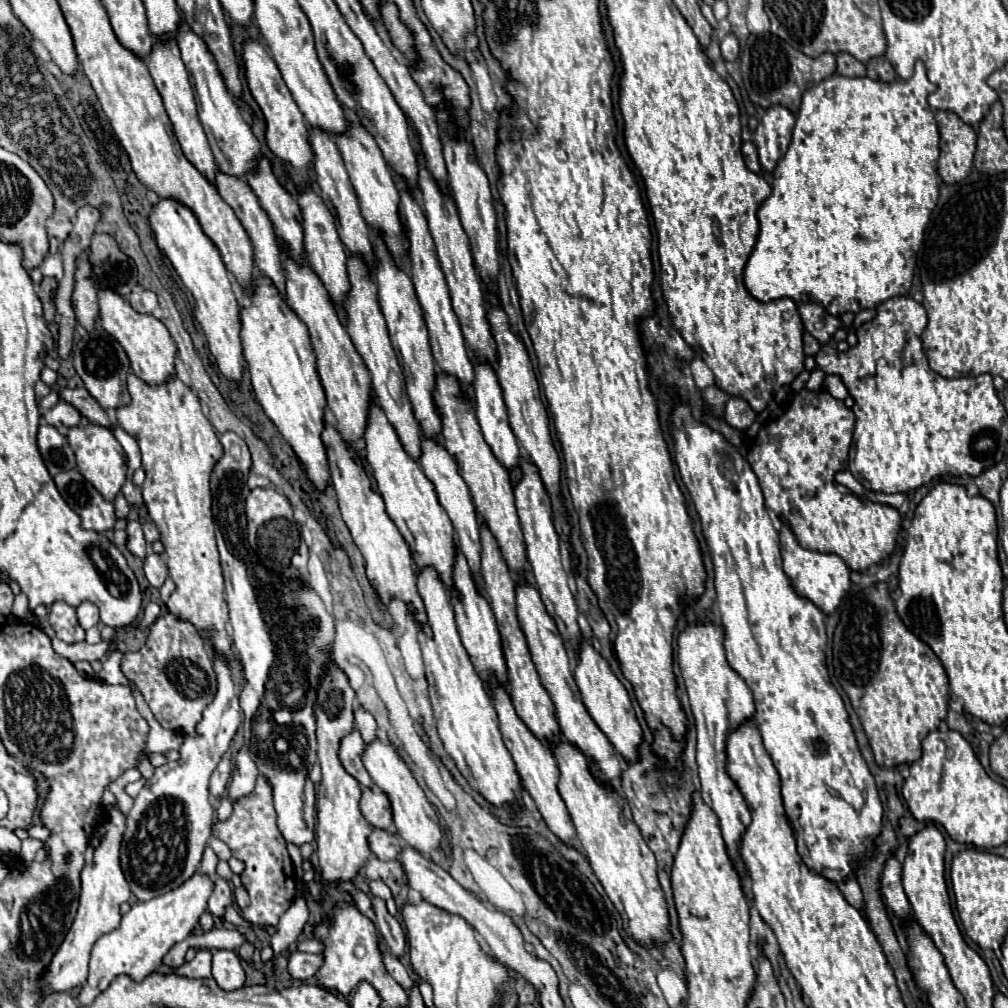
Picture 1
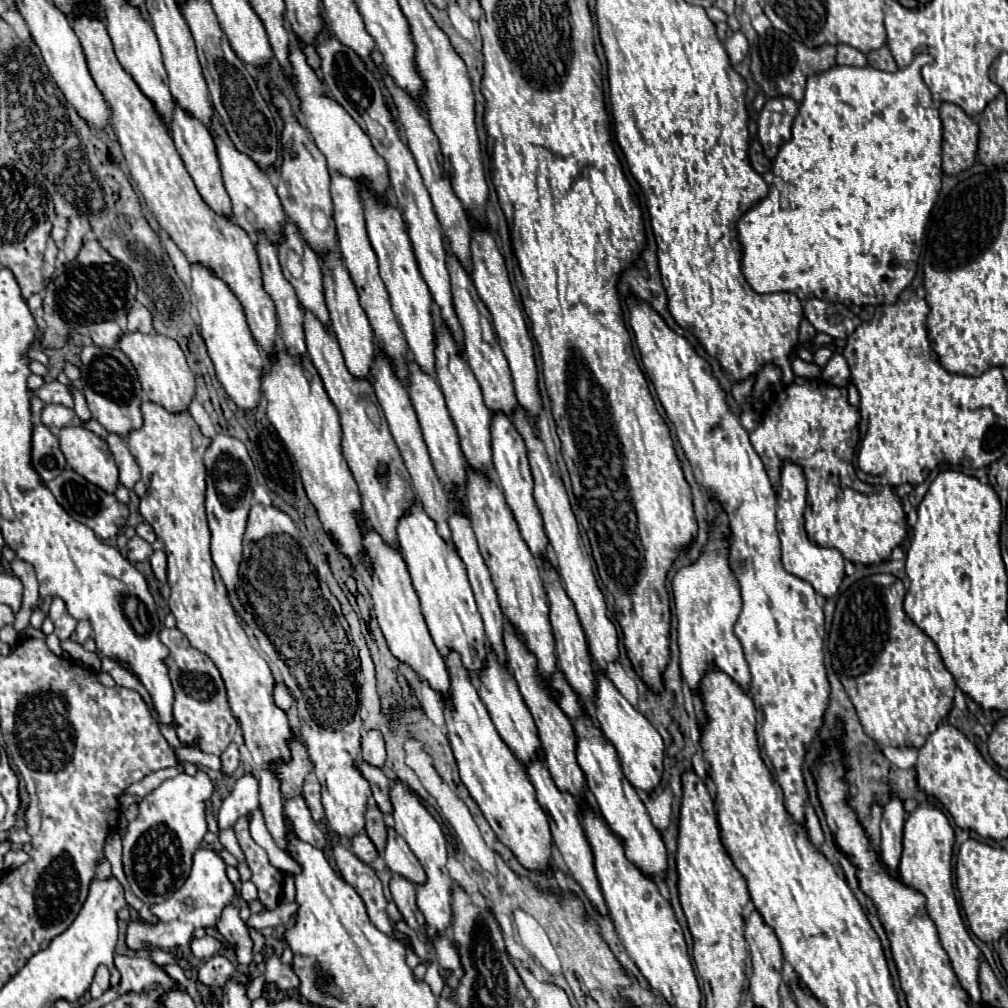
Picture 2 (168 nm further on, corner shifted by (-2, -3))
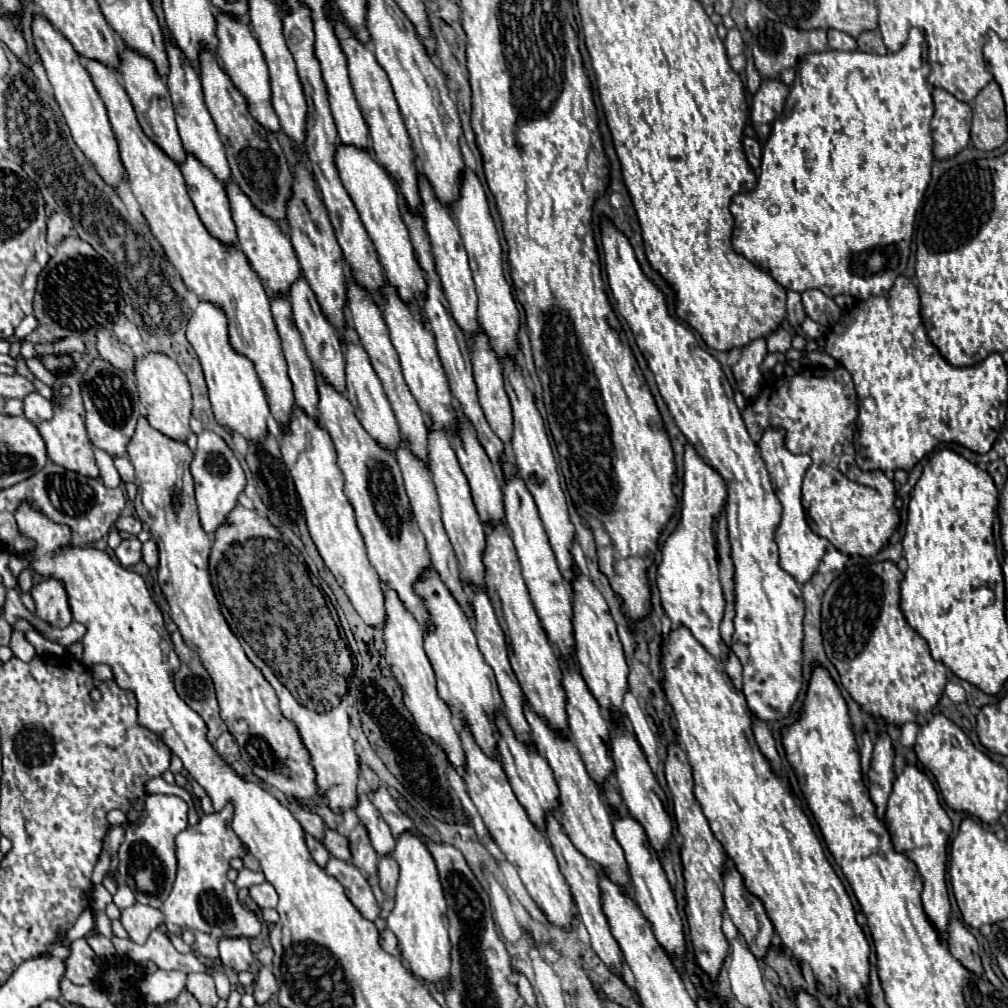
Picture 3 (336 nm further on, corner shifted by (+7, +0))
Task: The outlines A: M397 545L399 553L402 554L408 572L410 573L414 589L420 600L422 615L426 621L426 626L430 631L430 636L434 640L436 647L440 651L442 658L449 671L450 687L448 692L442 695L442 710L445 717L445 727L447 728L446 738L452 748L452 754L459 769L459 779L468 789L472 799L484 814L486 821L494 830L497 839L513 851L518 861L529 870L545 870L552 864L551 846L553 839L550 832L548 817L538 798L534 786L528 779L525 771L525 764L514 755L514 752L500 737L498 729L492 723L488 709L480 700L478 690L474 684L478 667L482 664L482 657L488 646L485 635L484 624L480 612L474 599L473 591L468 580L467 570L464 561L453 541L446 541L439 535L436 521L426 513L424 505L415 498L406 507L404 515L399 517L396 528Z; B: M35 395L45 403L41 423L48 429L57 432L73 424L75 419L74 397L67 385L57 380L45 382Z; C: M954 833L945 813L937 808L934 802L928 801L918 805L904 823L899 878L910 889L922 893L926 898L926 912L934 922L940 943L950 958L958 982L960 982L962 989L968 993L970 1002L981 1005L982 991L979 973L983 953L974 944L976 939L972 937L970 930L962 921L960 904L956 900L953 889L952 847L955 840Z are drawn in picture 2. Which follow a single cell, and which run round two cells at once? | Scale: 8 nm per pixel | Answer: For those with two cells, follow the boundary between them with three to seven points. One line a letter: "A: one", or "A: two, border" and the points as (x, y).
A: two, border (446, 658), (452, 650), (455, 650), (460, 655), (463, 666), (473, 679)
B: two, border (45, 404), (57, 403), (72, 408)
C: one

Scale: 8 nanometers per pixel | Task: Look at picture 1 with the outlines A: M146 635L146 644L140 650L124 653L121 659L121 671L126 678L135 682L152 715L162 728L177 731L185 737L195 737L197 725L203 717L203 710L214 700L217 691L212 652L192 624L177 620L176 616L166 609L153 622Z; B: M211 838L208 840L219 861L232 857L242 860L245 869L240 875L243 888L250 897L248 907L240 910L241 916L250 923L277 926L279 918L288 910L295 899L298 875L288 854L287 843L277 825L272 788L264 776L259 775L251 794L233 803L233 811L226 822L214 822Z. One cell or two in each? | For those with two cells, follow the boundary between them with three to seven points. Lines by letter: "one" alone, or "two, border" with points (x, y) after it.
A: one
B: two, border (213, 835), (219, 837), (225, 843), (233, 856)

